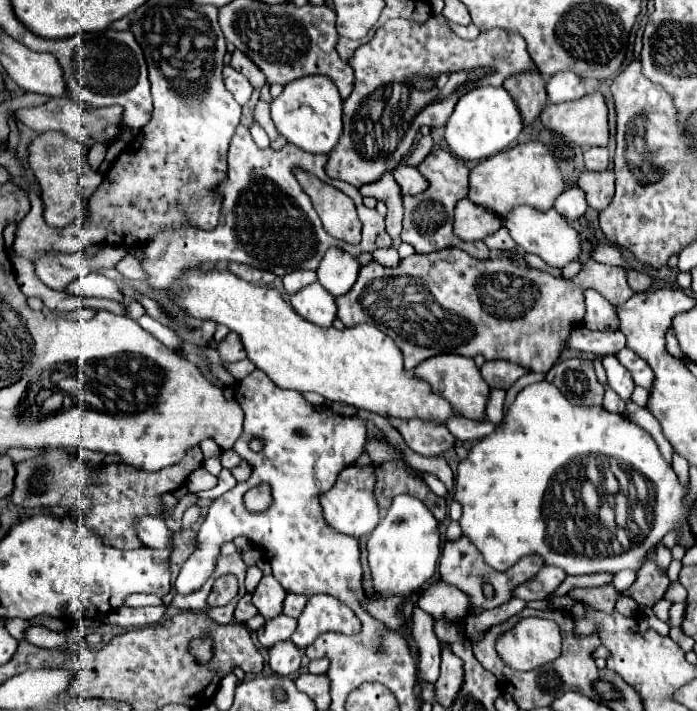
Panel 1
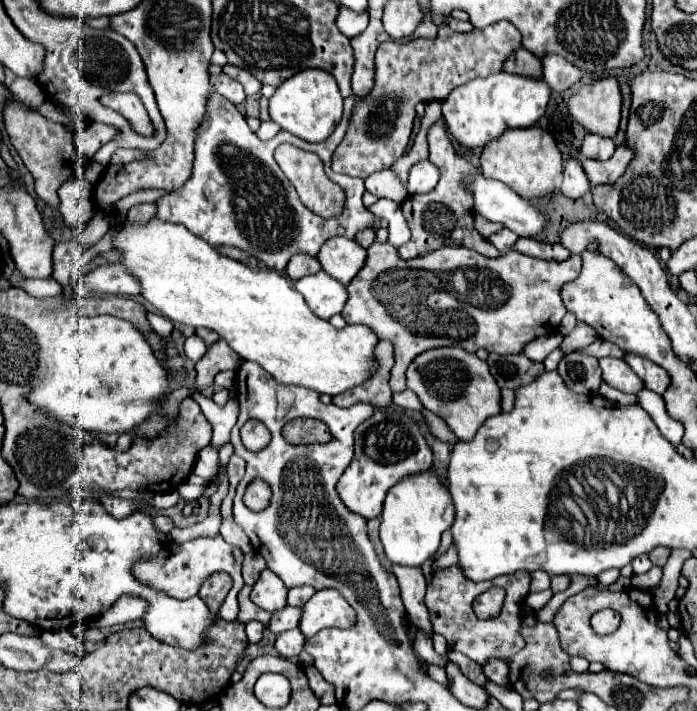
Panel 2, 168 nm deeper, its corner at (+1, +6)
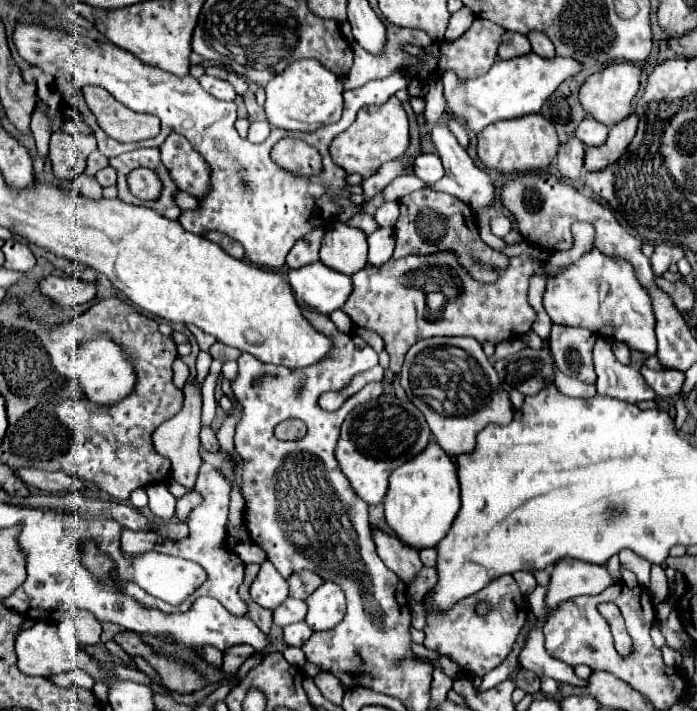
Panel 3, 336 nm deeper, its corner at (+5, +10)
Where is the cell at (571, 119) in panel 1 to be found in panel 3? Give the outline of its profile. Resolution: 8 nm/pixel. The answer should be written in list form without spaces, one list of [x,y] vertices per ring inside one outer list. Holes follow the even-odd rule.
[[[612,63],[612,65],[604,67],[602,71],[592,73],[584,81],[584,85],[580,87],[578,99],[588,115],[592,115],[594,119],[612,127],[614,123],[618,123],[630,115],[632,99],[636,97],[638,87],[640,87],[640,67],[636,67],[634,63]]]

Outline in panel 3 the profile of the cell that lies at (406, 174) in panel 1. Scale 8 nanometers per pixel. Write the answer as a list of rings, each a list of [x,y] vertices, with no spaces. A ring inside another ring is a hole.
[[[422,153],[416,161],[414,161],[414,173],[426,181],[426,183],[436,183],[438,179],[444,177],[444,167],[438,155],[426,155]]]

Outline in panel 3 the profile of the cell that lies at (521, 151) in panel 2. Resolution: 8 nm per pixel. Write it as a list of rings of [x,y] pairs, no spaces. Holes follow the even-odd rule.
[[[540,113],[516,117],[516,119],[508,119],[508,121],[496,121],[494,125],[488,125],[478,135],[478,155],[480,155],[482,163],[498,169],[502,173],[544,169],[556,157],[558,145],[560,145],[560,141],[558,141],[554,125],[548,119],[544,119]]]

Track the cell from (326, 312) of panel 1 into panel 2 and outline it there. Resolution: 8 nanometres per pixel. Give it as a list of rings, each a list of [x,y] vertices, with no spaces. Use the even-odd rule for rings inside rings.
[[[324,271],[298,279],[294,283],[294,289],[304,297],[306,305],[312,309],[312,313],[322,319],[330,319],[332,315],[340,313],[346,303],[344,285],[334,281]]]

